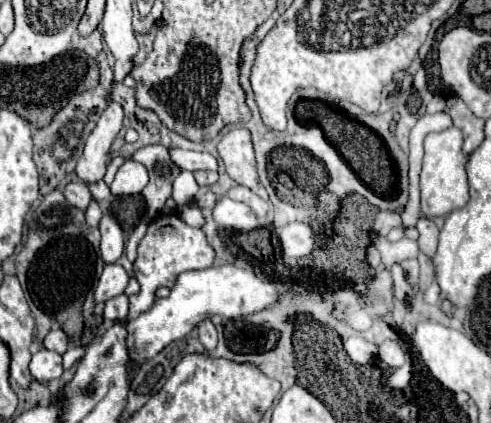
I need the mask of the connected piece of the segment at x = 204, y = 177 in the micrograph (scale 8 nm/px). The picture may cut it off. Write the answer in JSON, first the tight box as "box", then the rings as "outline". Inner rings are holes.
{"box":[194,171,218,187],"outline":[[[196,171],[194,177],[200,187],[210,187],[218,181],[218,171]]]}

